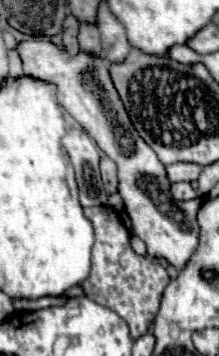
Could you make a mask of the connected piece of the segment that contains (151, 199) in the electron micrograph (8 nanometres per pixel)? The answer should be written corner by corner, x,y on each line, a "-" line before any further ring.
33,36
17,46
17,52
23,60
23,70
27,76
43,82
51,82
57,88
57,102
85,128
85,132
99,144
99,148
117,164
119,168
119,194
123,196
125,210
131,218
131,230
135,236
139,236
147,244
147,254
151,258
165,258
171,266
177,270
183,270
195,250
199,248
199,224
197,224
197,210
201,206
201,198
193,198
189,202
175,202
169,192
169,180
165,174
165,166
159,162
157,154
141,140
141,136
135,132
133,124
129,122
129,116
117,96
117,90
113,88
113,82
109,78
109,60
103,56
89,56
79,52
77,56
69,56
63,48
51,44
43,36

